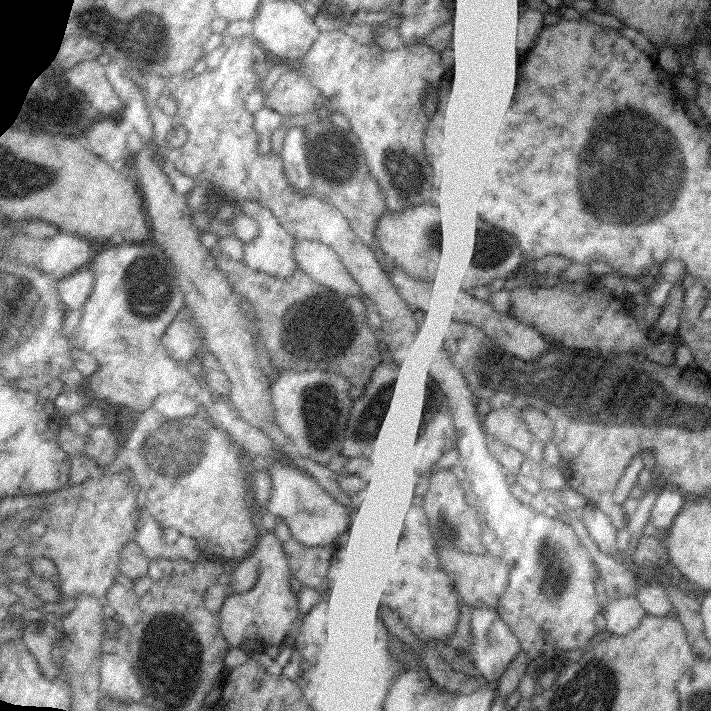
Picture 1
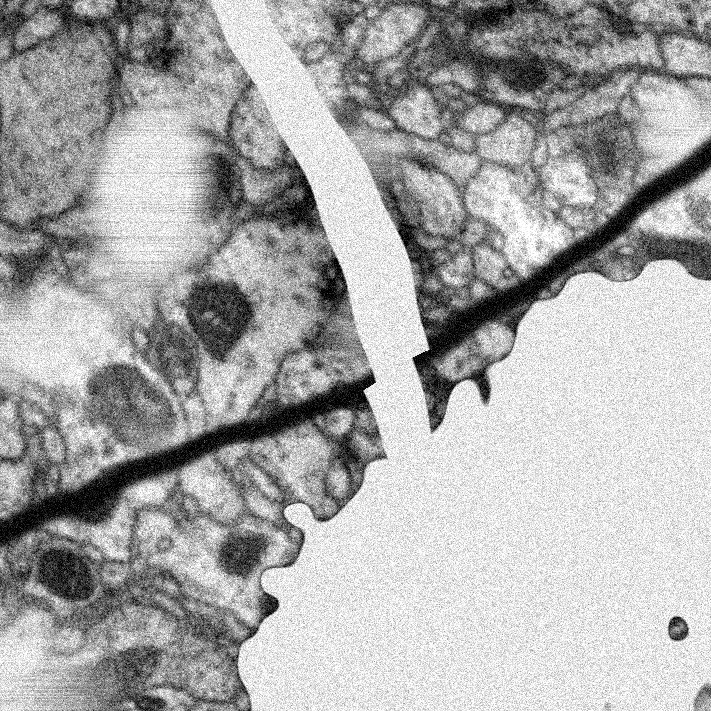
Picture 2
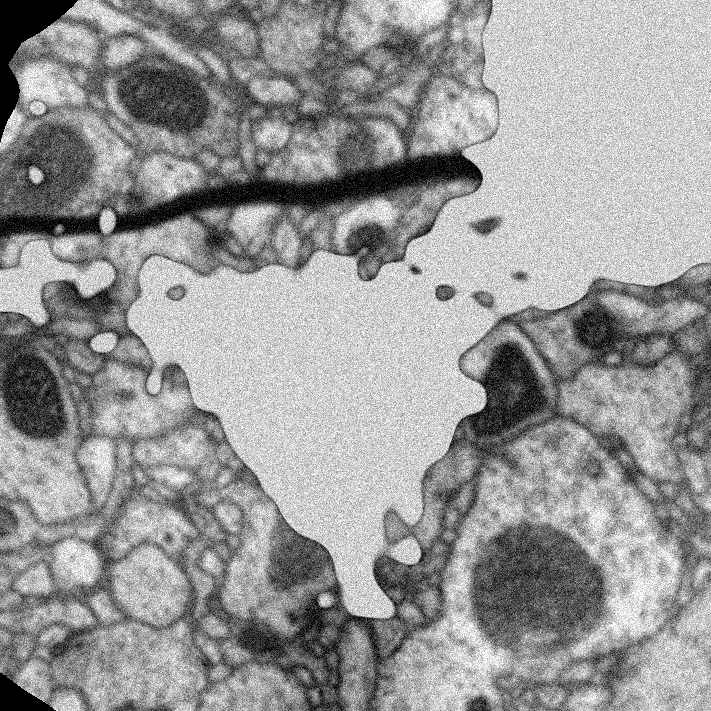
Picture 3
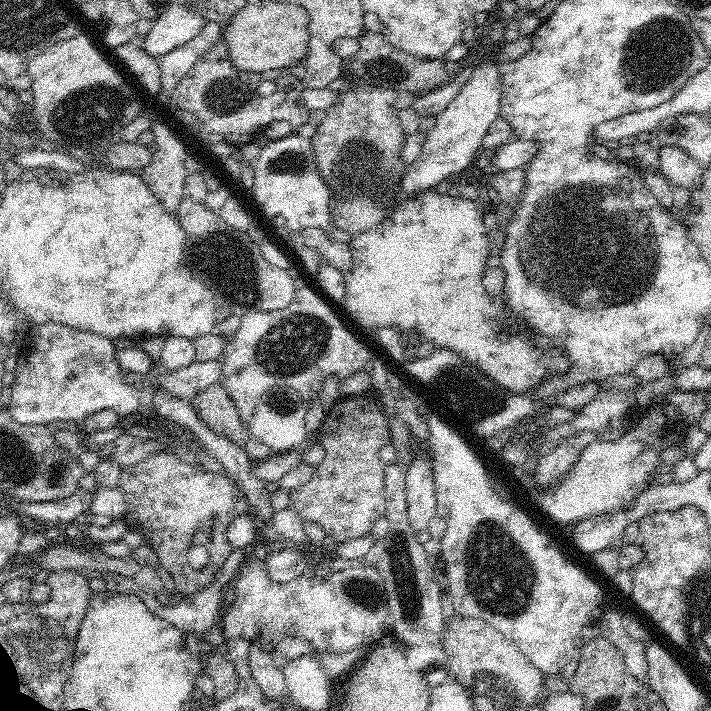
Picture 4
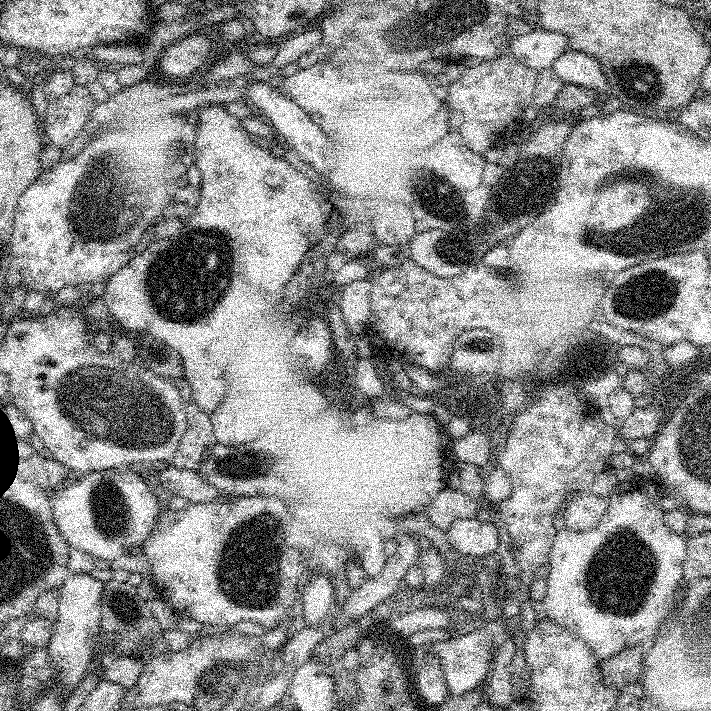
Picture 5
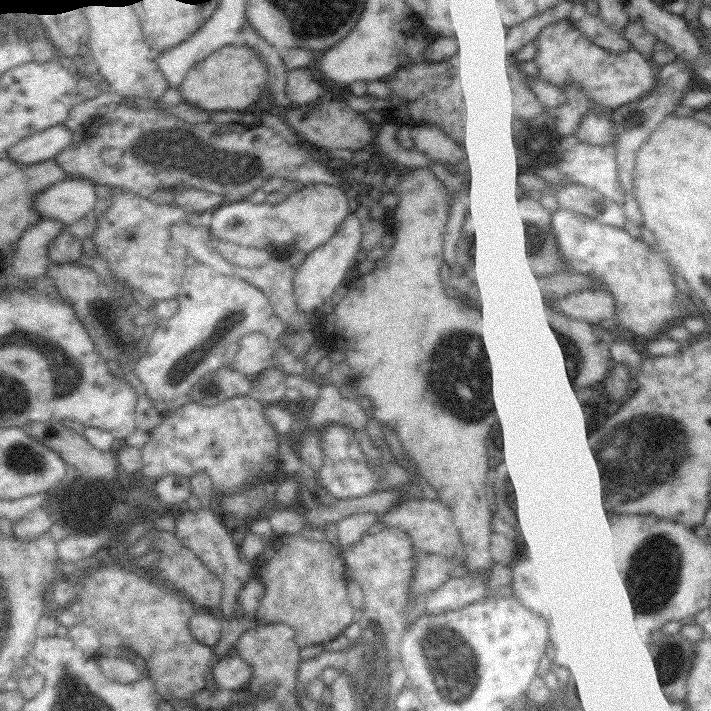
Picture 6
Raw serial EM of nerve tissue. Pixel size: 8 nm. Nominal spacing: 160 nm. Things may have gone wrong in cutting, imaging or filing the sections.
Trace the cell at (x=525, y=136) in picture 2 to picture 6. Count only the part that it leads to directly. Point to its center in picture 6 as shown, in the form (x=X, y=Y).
(x=254, y=258)

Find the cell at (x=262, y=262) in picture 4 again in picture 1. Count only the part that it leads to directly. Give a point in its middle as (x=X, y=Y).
(x=453, y=522)

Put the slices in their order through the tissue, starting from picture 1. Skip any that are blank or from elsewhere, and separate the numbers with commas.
1, 3, 4, 5, 6, 2

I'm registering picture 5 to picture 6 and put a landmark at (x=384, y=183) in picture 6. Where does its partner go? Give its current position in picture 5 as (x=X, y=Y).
(x=251, y=79)

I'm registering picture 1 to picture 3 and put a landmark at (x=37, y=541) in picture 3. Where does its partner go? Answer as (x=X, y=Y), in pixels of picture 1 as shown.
(x=705, y=664)

